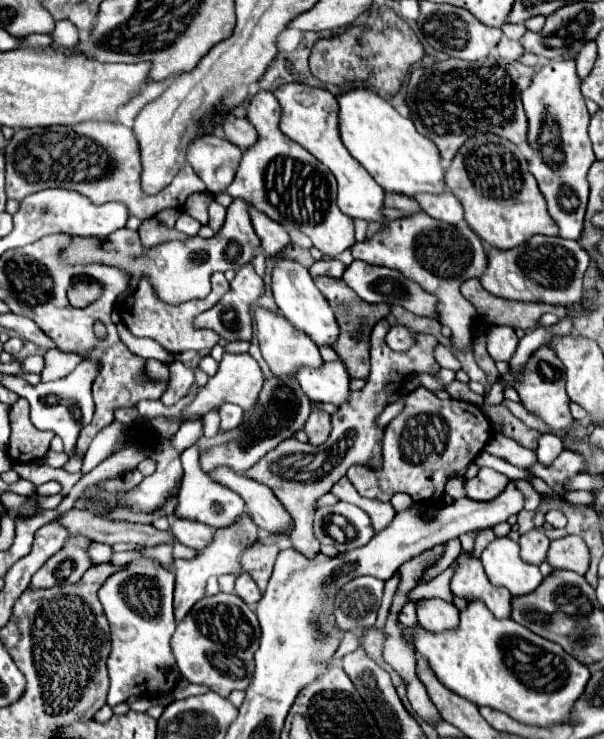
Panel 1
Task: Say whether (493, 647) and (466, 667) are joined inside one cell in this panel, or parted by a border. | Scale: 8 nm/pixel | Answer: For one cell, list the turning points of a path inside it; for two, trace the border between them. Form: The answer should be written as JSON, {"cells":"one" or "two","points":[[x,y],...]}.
{"cells":"one","points":[[481,657]]}

